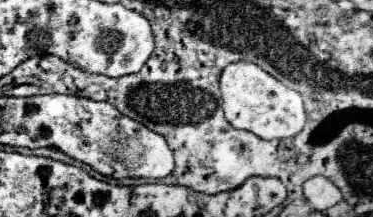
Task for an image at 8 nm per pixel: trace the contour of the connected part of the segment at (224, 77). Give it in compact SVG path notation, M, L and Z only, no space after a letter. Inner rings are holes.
M236 61L226 65L220 75L220 91L224 113L230 125L236 129L246 129L261 139L281 140L294 137L302 131L306 123L302 95L282 85L278 79L274 79L252 61Z

